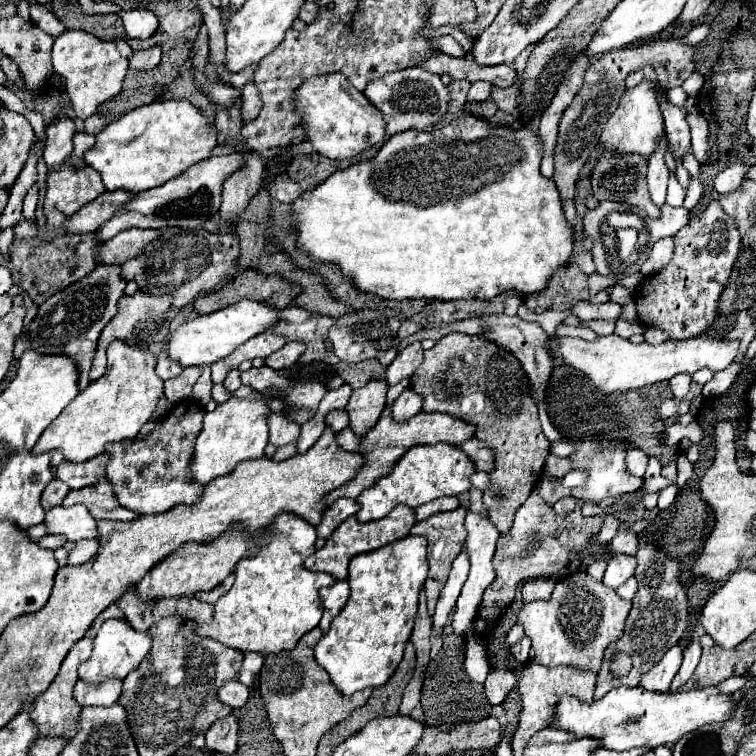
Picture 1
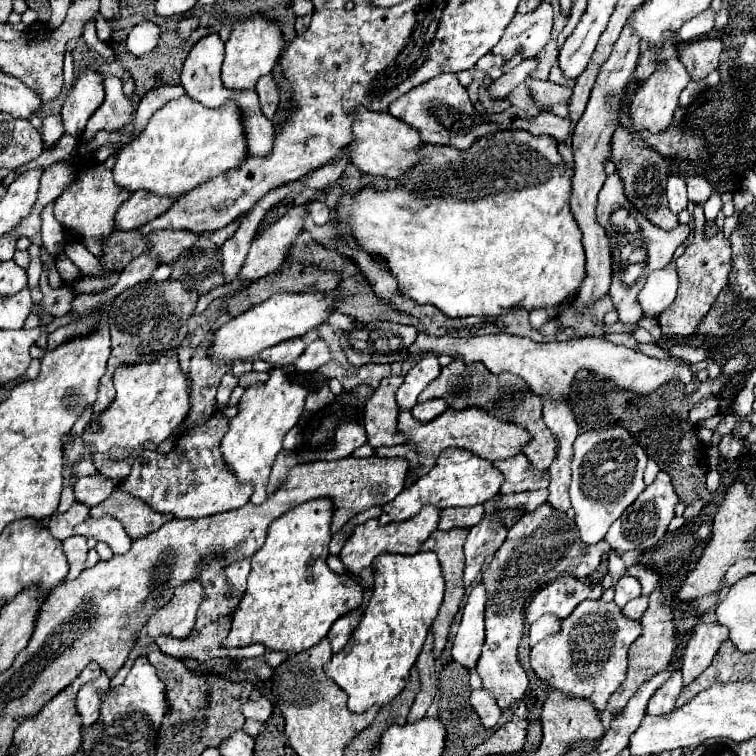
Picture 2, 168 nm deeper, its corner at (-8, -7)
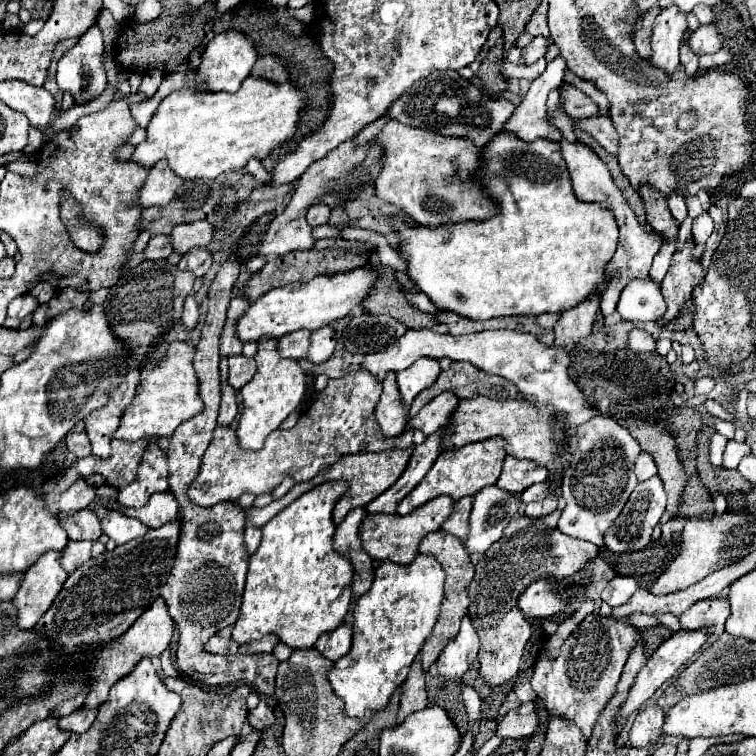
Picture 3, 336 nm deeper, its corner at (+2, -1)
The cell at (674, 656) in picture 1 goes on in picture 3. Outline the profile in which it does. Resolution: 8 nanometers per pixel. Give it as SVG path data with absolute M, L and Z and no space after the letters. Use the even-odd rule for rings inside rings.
M649 702L637 716L629 732L631 746L651 746L661 736L661 722L663 722L663 710Z

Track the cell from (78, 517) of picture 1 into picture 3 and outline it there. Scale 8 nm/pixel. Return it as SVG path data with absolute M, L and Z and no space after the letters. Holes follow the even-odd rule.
M111 510L101 518L101 530L103 530L103 534L109 536L109 540L113 540L117 546L121 546L133 538L143 536L149 528L143 526L139 520L133 520L129 516L123 516L121 512Z

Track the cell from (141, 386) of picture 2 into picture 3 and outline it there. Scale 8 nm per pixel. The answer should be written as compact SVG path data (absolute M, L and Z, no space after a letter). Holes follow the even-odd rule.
M171 342L165 356L159 360L157 366L153 366L145 378L139 382L135 390L133 402L123 410L121 414L121 424L113 432L113 438L121 440L143 440L143 438L159 438L167 436L171 438L175 428L193 418L203 410L203 402L199 398L199 386L195 380L195 370L193 370L193 352L195 348L185 344L185 342Z

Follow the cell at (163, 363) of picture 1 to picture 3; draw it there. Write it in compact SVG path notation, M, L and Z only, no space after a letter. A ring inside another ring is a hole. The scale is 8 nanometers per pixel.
M189 294L189 298L185 300L185 310L183 310L183 326L187 332L191 332L199 320L199 310L197 310L197 302L193 298L193 294Z

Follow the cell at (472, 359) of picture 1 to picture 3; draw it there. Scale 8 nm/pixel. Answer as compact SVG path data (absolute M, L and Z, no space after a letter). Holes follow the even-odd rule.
M453 362L449 370L443 370L433 386L421 390L417 398L411 404L411 418L413 414L429 402L429 398L435 398L441 392L453 392L459 398L473 398L473 396L487 396L493 400L507 400L517 398L519 390L513 382L509 382L503 376L489 376L483 370L475 368L471 362Z

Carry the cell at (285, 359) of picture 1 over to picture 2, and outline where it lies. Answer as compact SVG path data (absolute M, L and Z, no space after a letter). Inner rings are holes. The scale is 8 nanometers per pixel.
M317 338L317 340L313 340L313 342L305 348L305 352L295 360L295 368L297 368L299 372L315 372L315 370L319 370L321 366L325 366L329 360L331 360L331 350L329 350L329 346L327 346L321 338Z

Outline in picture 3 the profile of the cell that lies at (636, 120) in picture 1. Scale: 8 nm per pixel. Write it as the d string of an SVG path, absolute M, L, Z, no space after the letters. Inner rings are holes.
M669 6L665 8L653 24L651 34L651 66L663 70L667 76L677 72L679 66L679 46L683 40L683 34L687 30L685 14L681 14L677 8Z

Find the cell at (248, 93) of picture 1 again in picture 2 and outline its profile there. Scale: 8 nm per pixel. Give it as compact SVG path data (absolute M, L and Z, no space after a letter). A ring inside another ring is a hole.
M265 74L263 78L259 78L259 82L255 86L255 92L259 94L259 102L261 102L263 114L269 120L273 120L273 114L275 114L275 110L279 106L279 88L277 88L273 76Z

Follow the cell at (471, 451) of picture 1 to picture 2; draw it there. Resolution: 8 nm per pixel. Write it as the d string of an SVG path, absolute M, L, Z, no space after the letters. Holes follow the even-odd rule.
M515 456L507 460L497 460L495 466L503 472L505 484L501 486L503 494L517 494L517 492L529 492L529 490L539 490L549 486L549 476L547 470L539 472L531 468L531 462L527 456Z

